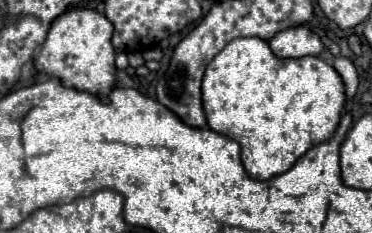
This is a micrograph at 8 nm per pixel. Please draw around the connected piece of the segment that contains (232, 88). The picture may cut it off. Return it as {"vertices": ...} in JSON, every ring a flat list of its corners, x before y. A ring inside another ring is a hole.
{"vertices":[[261,38,231,40,207,66,203,76,203,110,211,130,239,142,241,162,253,180,269,180,287,172,309,148,329,140,341,120,345,88,341,76,317,56,277,58]]}

